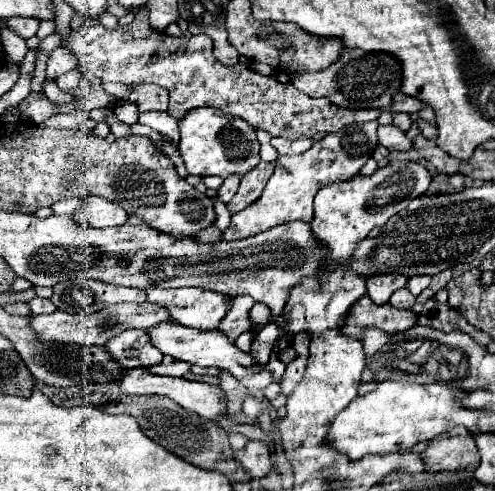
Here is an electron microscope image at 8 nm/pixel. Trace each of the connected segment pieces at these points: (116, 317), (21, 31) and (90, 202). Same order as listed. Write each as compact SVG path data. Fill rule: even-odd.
M113 304L97 314L67 314L61 310L55 310L51 314L41 316L29 316L29 326L37 334L39 342L57 342L57 344L81 344L81 346L103 346L119 332L125 332L129 328L151 328L153 324L159 324L161 320L171 320L169 312L165 308L157 308L157 304Z
M11 16L11 18L7 18L7 26L15 34L19 34L21 38L29 38L29 36L37 34L39 20L37 18L27 18L27 16Z
M89 196L79 206L79 210L73 214L73 220L81 226L89 228L107 228L107 226L121 226L127 220L127 212L117 206L115 202L109 202L99 196Z

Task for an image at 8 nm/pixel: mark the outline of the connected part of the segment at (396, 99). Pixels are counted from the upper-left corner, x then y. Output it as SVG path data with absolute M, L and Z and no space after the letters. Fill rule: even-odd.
M397 92L397 96L393 96L393 112L405 112L405 114L411 114L411 112L419 112L423 110L425 104L421 104L419 98L413 98L413 96L407 96L403 92Z

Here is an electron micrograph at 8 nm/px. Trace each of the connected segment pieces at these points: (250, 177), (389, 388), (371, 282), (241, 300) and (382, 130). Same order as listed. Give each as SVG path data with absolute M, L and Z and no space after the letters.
M259 162L253 170L249 170L243 180L241 180L241 186L237 190L237 194L233 196L233 200L227 204L229 212L239 212L241 208L247 208L249 204L253 204L261 192L263 192L263 186L267 184L269 176L273 174L273 168L275 168L275 162Z
M381 382L365 396L357 396L343 412L339 412L327 430L327 446L347 454L349 460L359 460L367 454L395 454L413 444L427 442L455 426L475 428L479 410L467 410L457 404L465 396L463 390L447 384L399 384Z
M375 274L365 278L367 282L367 294L375 304L385 304L389 296L397 290L403 288L407 282L407 276L401 274Z
M250 296L235 297L234 302L219 324L219 330L227 334L229 340L235 340L241 332L251 330L253 323L249 320L249 311L254 305Z
M393 124L379 126L377 136L379 136L379 144L385 146L387 150L409 150L411 148L411 140L405 136L405 132L401 132Z

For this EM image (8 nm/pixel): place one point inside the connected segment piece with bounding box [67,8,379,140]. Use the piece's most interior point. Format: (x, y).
(185, 66)

